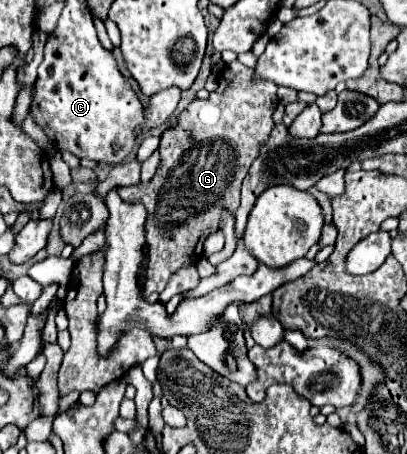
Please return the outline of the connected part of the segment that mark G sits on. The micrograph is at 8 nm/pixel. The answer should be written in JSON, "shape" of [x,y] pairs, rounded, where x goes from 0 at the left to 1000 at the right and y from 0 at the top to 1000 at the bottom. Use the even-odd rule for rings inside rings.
{"shape":[[[590,134],[560,139],[545,161],[536,165],[536,196],[516,205],[506,222],[477,218],[462,240],[437,258],[437,271],[398,293],[393,311],[393,368],[383,385],[364,403],[324,407],[324,412],[290,412],[290,425],[305,443],[344,443],[359,452],[364,482],[359,482],[359,540],[364,564],[356,586],[359,623],[346,639],[349,656],[369,645],[396,645],[428,597],[447,584],[467,584],[486,575],[486,562],[472,566],[491,526],[506,526],[541,500],[545,460],[560,456],[570,469],[590,452],[590,407],[604,390],[614,363],[639,341],[639,324],[658,311],[663,289],[673,284],[668,249],[683,231],[678,209],[683,187],[658,183],[649,174],[629,174],[622,150],[600,148]]]}

